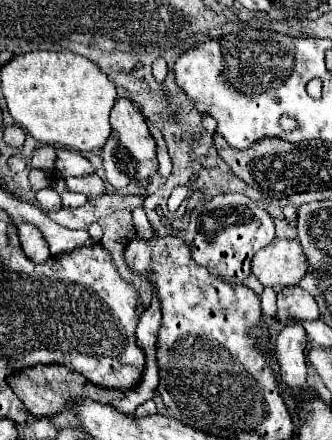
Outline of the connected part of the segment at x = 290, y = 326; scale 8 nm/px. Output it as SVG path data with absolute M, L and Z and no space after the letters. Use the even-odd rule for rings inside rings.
M301 321L287 323L277 335L277 361L281 363L281 375L285 383L293 391L305 389L307 365L305 365L305 347L307 347L307 333Z

